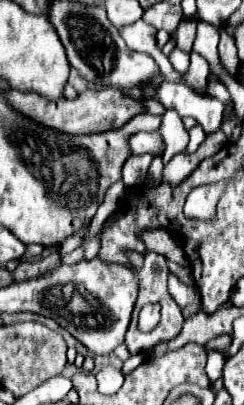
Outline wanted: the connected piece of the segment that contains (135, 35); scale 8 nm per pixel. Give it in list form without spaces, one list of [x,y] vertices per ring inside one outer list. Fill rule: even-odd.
[[[140,19],[134,24],[131,24],[131,26],[119,28],[119,34],[121,34],[121,38],[125,40],[125,44],[127,44],[131,50],[149,54],[149,56],[155,60],[155,64],[159,66],[159,70],[165,74],[167,80],[179,82],[179,76],[183,76],[183,74],[177,72],[177,70],[173,70],[173,66],[169,64],[167,56],[157,48],[157,40],[155,40],[157,30],[155,30],[153,26]]]

